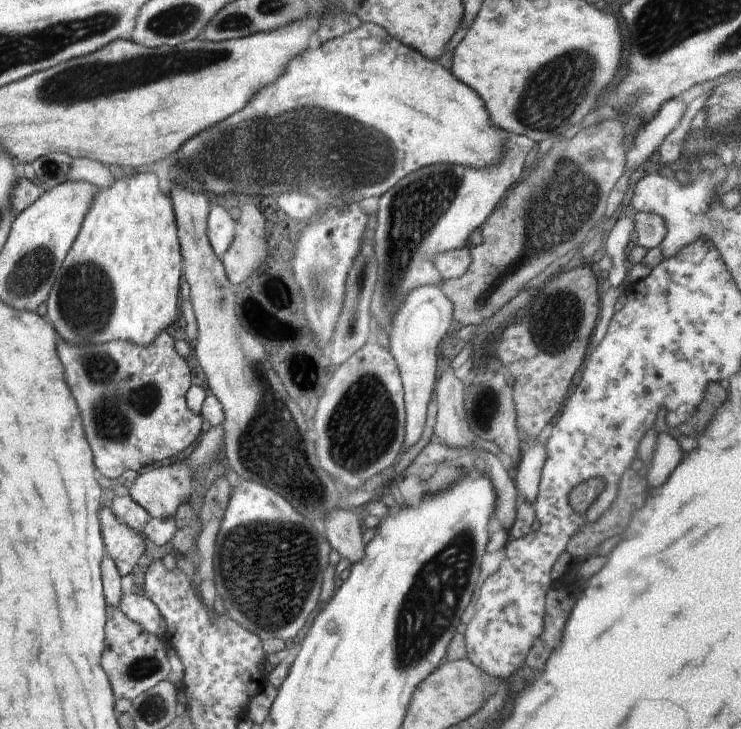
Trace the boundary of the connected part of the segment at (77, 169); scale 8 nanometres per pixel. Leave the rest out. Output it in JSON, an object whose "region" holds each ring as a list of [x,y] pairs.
{"region":[[[73,158],[68,170],[68,180],[82,180],[82,182],[90,182],[96,188],[106,190],[115,183],[114,176],[110,172],[108,165],[88,160],[88,158]]]}

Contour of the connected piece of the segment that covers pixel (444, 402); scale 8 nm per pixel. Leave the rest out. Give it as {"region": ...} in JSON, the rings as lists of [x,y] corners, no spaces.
{"region":[[[448,368],[436,382],[436,404],[438,404],[438,418],[436,418],[436,436],[444,438],[448,444],[466,446],[472,442],[470,428],[466,424],[464,412],[464,395],[466,387],[454,374],[455,370]]]}

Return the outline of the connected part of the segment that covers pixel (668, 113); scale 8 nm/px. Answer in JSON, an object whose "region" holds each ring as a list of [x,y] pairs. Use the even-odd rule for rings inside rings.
{"region":[[[679,96],[669,100],[652,116],[652,119],[639,128],[632,146],[626,152],[626,171],[640,175],[640,168],[652,154],[660,148],[664,138],[676,128],[685,115],[687,106]]]}

